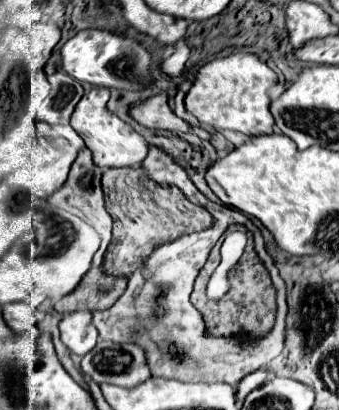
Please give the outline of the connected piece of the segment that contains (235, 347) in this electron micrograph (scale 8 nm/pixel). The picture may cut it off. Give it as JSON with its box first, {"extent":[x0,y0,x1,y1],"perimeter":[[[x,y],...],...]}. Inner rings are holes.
{"extent":[93,147,287,385],"perimeter":[[[149,147],[149,155],[145,157],[143,165],[145,165],[145,171],[149,173],[151,179],[155,179],[161,185],[163,183],[177,185],[189,197],[189,201],[205,207],[213,217],[217,217],[217,225],[209,227],[207,231],[199,231],[199,233],[193,233],[193,235],[183,235],[181,239],[177,239],[173,243],[167,243],[161,249],[157,249],[153,253],[153,257],[147,261],[147,265],[131,275],[131,277],[153,279],[153,285],[137,289],[131,283],[131,277],[129,277],[127,291],[121,295],[121,299],[113,307],[109,307],[105,311],[93,311],[93,325],[97,327],[99,337],[105,339],[105,341],[113,341],[113,343],[135,341],[141,347],[145,347],[153,377],[169,377],[169,379],[177,379],[177,381],[195,381],[195,383],[197,381],[205,381],[205,383],[223,381],[223,383],[237,385],[245,375],[267,367],[277,355],[281,355],[281,351],[285,347],[285,339],[287,339],[287,331],[285,331],[285,317],[287,317],[285,283],[279,277],[279,271],[277,271],[273,259],[269,257],[269,253],[263,247],[261,231],[241,211],[225,207],[221,203],[209,201],[193,185],[193,181],[185,173],[185,169],[181,165],[177,165],[159,147]],[[229,225],[243,225],[253,233],[255,251],[259,253],[263,265],[271,273],[273,285],[277,289],[277,321],[275,321],[273,331],[265,339],[241,341],[241,339],[209,337],[205,333],[201,313],[189,301],[189,295],[193,291],[193,281],[195,281],[199,269],[205,265],[205,261],[209,257],[209,251],[215,247],[215,243],[219,241],[219,237],[225,233],[225,229]]]}

